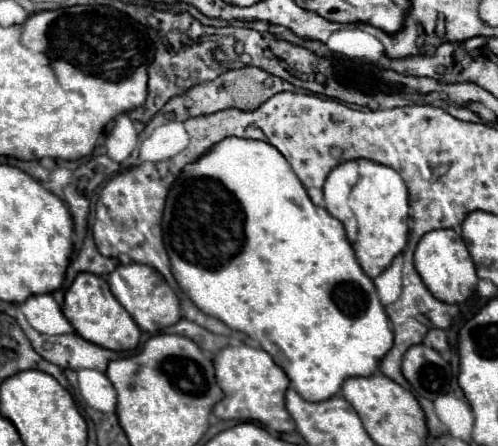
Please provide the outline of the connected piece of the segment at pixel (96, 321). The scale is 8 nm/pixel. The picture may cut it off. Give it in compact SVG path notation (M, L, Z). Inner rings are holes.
M80 273L64 295L64 315L80 337L100 347L106 347L112 351L130 351L138 345L140 329L136 327L130 313L112 295L106 277L100 277L94 273Z

